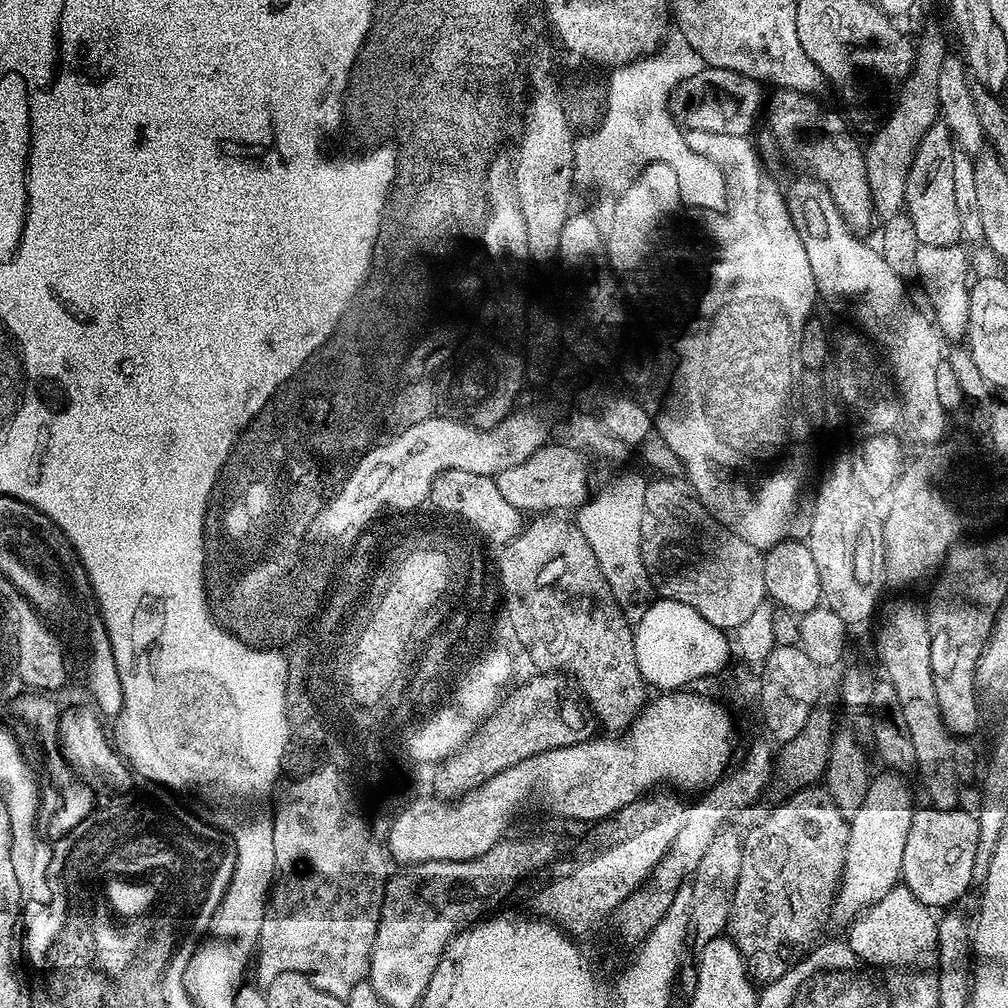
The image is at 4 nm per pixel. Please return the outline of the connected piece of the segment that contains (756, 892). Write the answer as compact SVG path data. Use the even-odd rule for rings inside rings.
M796 790L796 791L793 791L791 794L788 794L788 795L792 795L792 796L786 797L785 800L781 802L781 804L774 805L772 808L772 812L766 813L765 816L762 817L761 820L758 821L757 824L754 825L753 828L750 829L748 833L746 833L746 834L743 833L743 836L742 836L742 843L744 845L744 849L742 850L742 866L740 867L740 873L738 874L738 882L736 883L735 889L730 897L730 904L733 909L736 909L736 908L752 908L752 909L750 909L749 912L745 914L745 916L736 917L736 914L729 915L726 928L729 933L731 931L736 932L737 937L735 936L735 939L737 941L752 940L752 956L750 956L751 963L767 963L768 964L768 971L755 973L755 976L754 976L755 981L760 984L772 984L774 981L776 981L778 978L780 978L784 972L787 971L787 969L788 969L787 962L785 963L784 961L781 960L780 957L778 957L776 955L778 955L779 952L782 951L783 948L787 946L787 944L804 944L804 943L806 943L807 940L810 939L811 936L814 935L815 932L819 930L820 923L823 922L824 915L827 914L828 908L829 908L829 912L830 912L830 907L833 905L834 895L835 895L835 892L838 887L838 869L841 867L842 855L843 855L842 820L841 820L841 824L840 824L840 816L839 816L839 814L841 814L841 813L839 811L836 811L833 807L830 807L827 804L825 797L823 795L821 795L821 793L819 791L818 791L818 793L808 792L808 791L812 791L812 790Z

